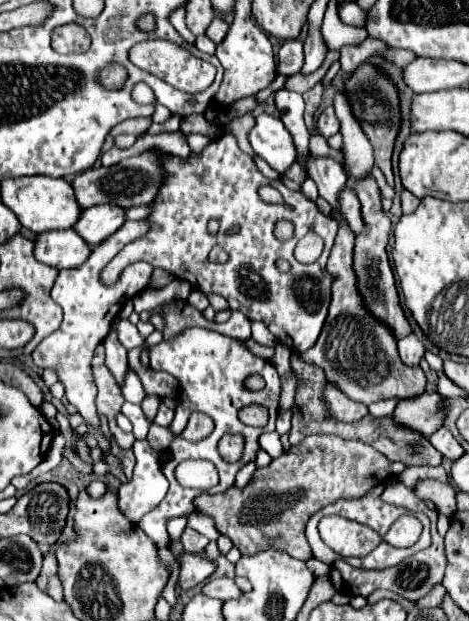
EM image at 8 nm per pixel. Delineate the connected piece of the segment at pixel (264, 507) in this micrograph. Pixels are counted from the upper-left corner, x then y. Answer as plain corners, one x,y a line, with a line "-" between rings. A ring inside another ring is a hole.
312,435
306,445
290,447
268,467
256,469
246,487
230,487
220,495
202,493
196,497
196,511
214,519
216,529
230,537
242,551
252,555
264,549
282,549
296,559
310,559
312,551
304,537
306,521
316,509
338,501
340,497
362,497
368,489
384,483
392,475
400,475
404,463
392,463
376,453
368,443
348,441
336,435

